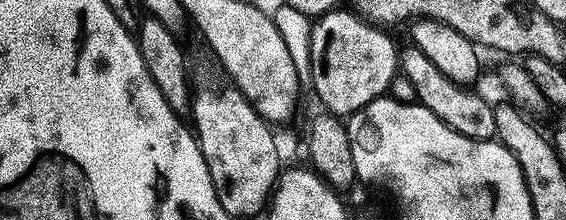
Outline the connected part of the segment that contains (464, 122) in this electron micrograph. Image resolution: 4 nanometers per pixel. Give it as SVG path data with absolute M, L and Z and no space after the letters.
M408 48L408 51L406 49L403 51L402 74L414 83L419 105L434 112L434 116L438 116L438 120L454 128L454 132L479 142L490 142L496 138L495 109L491 105L488 107L478 95L472 94L476 92L454 84L454 80L442 76L442 72L438 72L438 68L434 68L434 63L427 56L422 56L420 50Z

